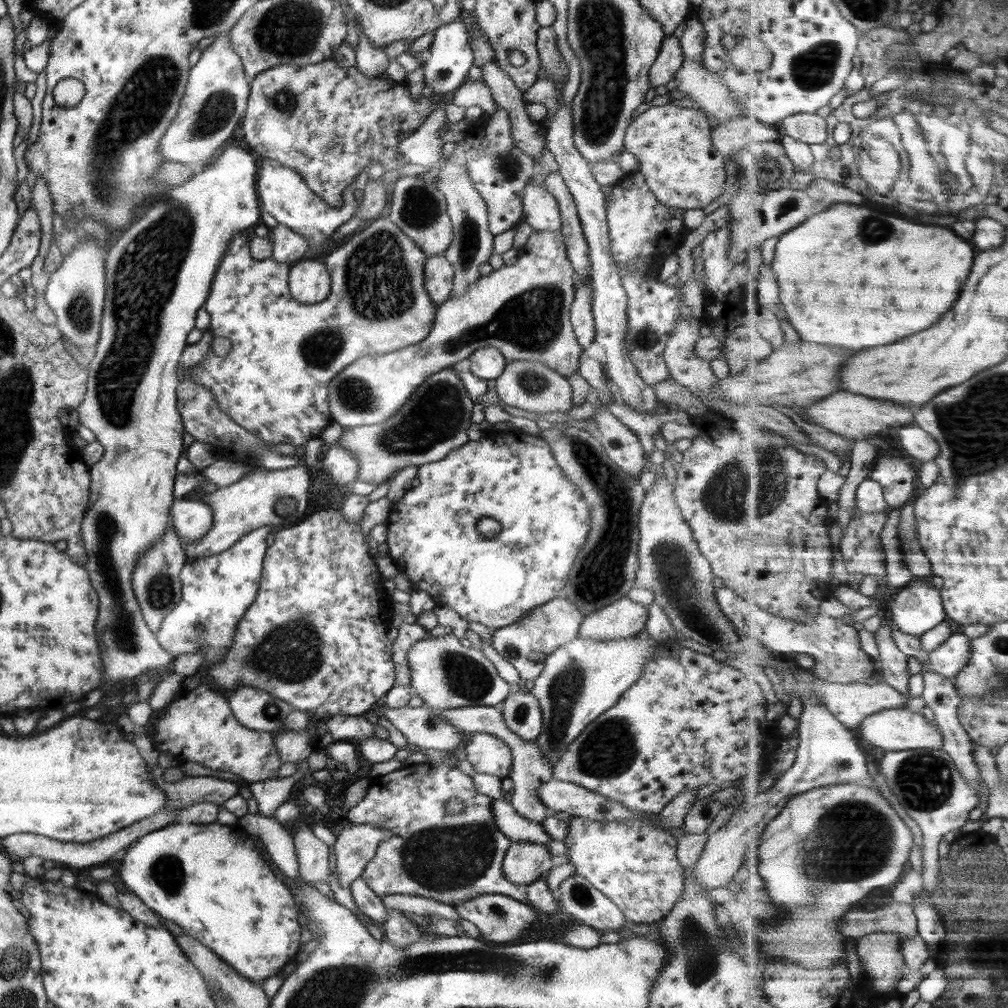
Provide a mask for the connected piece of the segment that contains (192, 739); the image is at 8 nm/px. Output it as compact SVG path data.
M206 682L200 684L194 690L182 694L182 698L173 699L169 706L159 709L159 713L156 716L158 716L158 722L151 730L150 740L154 742L154 746L160 753L168 752L173 754L179 758L181 763L190 760L190 762L198 762L198 764L212 770L232 772L232 774L237 774L240 778L243 778L245 784L274 778L276 772L283 764L280 760L280 755L275 750L275 744L273 743L274 734L261 730L252 730L247 726L241 725L232 714L227 696L218 694L211 687L208 688Z

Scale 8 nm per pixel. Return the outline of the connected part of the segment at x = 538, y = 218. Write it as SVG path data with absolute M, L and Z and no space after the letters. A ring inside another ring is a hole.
M532 178L524 189L523 221L528 222L534 231L561 230L562 221L554 196L544 187L534 185Z

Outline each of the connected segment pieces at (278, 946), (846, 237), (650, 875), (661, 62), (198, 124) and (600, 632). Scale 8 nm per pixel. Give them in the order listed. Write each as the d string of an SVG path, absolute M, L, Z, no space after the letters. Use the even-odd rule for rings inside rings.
M173 822L166 825L166 828L154 830L146 836L134 841L131 844L121 860L118 868L118 874L124 882L124 886L131 890L148 908L151 908L162 921L170 920L174 924L178 924L183 932L194 937L198 942L207 946L214 954L217 954L226 964L229 964L238 974L244 975L248 980L260 984L262 980L269 976L276 975L276 972L284 967L288 962L291 964L291 959L298 954L300 946L300 935L305 931L303 925L302 913L299 911L299 906L294 901L294 895L291 889L284 882L278 880L274 876L274 870L270 870L270 866L262 860L263 856L256 845L243 835L236 827L226 826L219 823L200 824L187 822Z
M842 202L781 237L772 265L780 278L782 304L804 340L860 352L878 344L894 344L938 324L963 294L978 251L973 242L962 240L948 228L914 224L872 208Z
M574 817L568 822L567 837L563 840L568 848L567 857L574 865L575 874L584 877L604 896L607 896L624 913L628 921L637 924L653 924L672 912L683 893L684 868L677 857L677 839L672 833L642 820L626 822L598 822Z
M666 36L662 41L657 59L649 71L652 89L667 85L675 78L684 63L683 50L678 37Z
M229 34L218 36L195 66L190 68L188 83L177 116L160 139L159 151L164 161L201 168L232 136L248 103L250 84L246 81L242 62L232 48Z
M627 597L583 618L579 636L592 640L616 640L645 629L648 607Z

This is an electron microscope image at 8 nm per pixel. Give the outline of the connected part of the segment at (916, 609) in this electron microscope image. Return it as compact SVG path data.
M914 579L898 594L893 608L896 624L908 634L922 636L948 618L942 589L931 579Z

